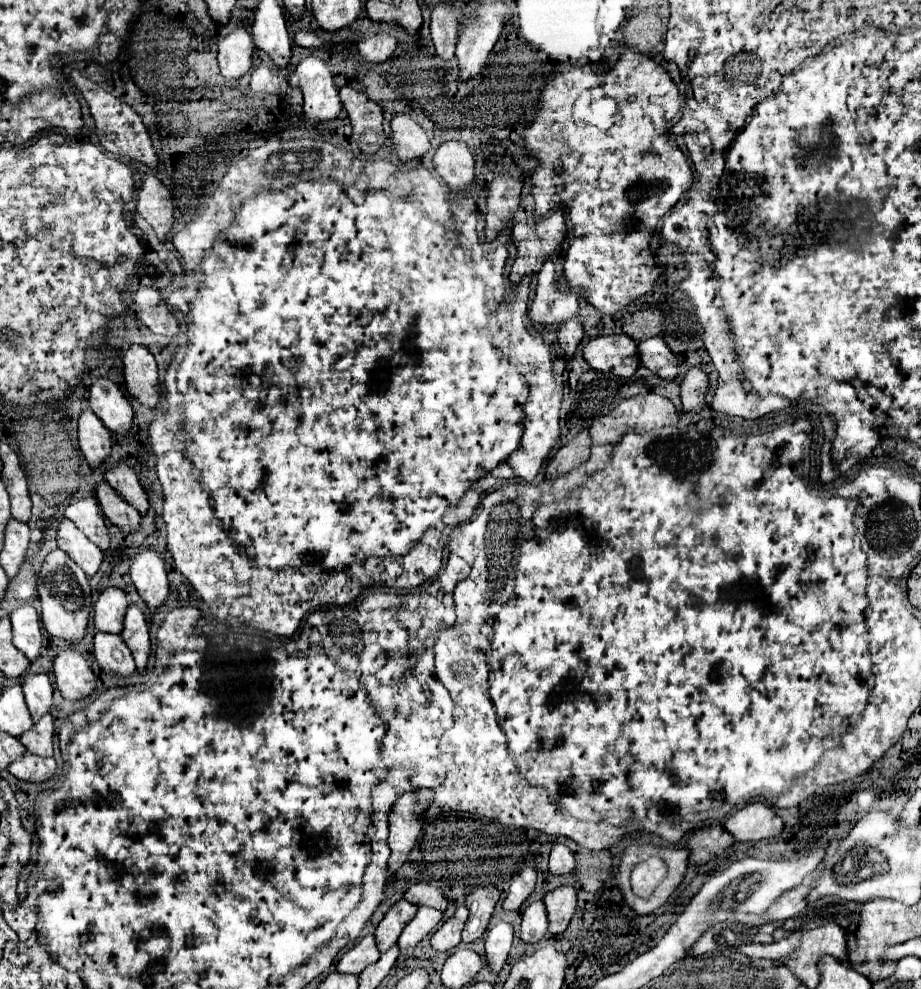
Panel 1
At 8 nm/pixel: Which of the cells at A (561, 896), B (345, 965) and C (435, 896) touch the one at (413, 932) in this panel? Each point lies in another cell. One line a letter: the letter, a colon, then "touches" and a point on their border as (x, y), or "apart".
A: apart
B: apart
C: touches (432, 907)

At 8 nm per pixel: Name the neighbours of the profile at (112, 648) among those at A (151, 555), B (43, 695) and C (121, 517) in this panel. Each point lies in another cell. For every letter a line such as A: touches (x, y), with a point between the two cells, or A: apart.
A: apart
B: apart
C: apart

